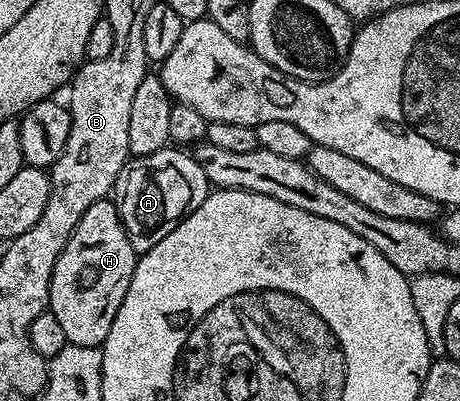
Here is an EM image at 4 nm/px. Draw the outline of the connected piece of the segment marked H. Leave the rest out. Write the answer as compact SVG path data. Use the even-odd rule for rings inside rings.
M114 200L93 203L93 207L81 215L81 223L77 223L69 243L65 243L65 251L61 251L49 283L49 311L57 315L67 344L102 346L109 327L113 327L113 319L117 319L121 299L125 299L125 291L129 291L136 260Z

